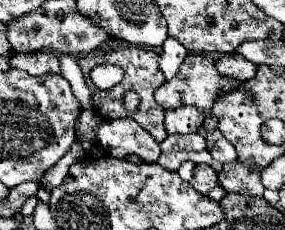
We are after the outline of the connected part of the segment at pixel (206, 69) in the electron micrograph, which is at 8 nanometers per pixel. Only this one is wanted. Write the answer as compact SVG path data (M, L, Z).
M188 55L184 59L184 63L180 65L180 73L166 81L160 89L156 89L156 101L164 107L164 109L172 109L172 107L182 107L182 105L194 105L198 107L202 113L208 113L212 109L212 103L216 101L216 97L222 91L230 91L236 85L240 85L240 81L230 79L230 77L222 77L218 75L218 71L214 69L214 59L210 55Z

